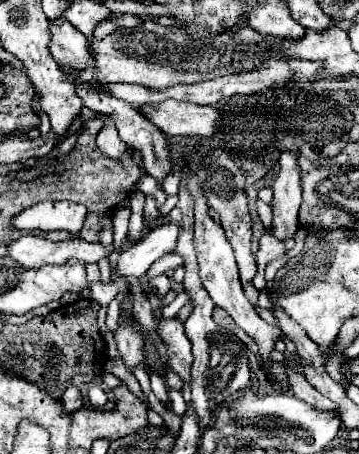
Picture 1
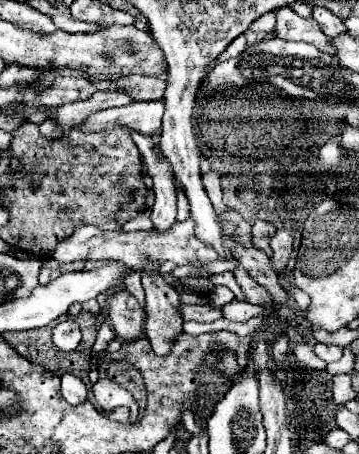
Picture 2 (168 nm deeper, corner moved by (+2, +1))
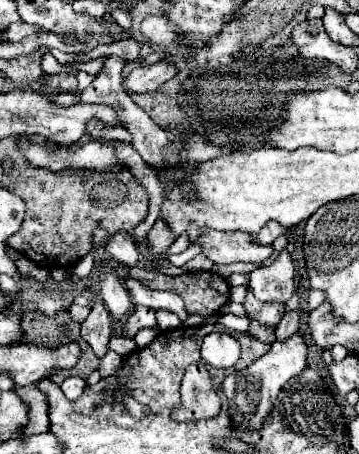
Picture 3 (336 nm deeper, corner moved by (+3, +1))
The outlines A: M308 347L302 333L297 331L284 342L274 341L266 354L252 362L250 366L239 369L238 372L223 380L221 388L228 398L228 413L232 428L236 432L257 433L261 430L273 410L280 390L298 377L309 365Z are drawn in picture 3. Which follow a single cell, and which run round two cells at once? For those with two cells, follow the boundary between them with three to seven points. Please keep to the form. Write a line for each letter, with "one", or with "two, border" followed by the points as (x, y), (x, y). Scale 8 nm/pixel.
A: one

